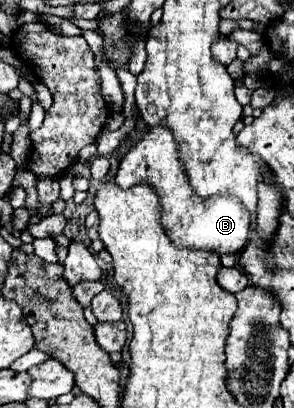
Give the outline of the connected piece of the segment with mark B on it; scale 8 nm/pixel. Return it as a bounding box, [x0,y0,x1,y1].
[115,126,251,254]

